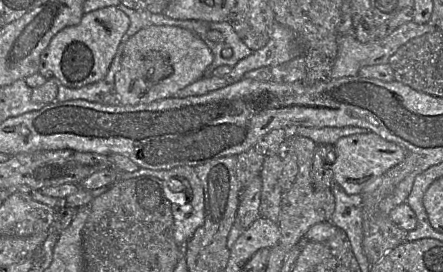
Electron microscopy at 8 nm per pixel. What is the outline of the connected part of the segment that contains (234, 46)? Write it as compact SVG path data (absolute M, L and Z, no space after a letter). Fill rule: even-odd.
M227 20L223 22L212 22L208 25L210 30L218 30L223 35L223 41L216 43L205 39L204 42L213 54L213 61L206 69L203 77L211 76L212 71L221 65L233 67L238 61L249 56L252 50L239 38L233 27ZM225 48L232 50L232 55L223 57L221 52Z

